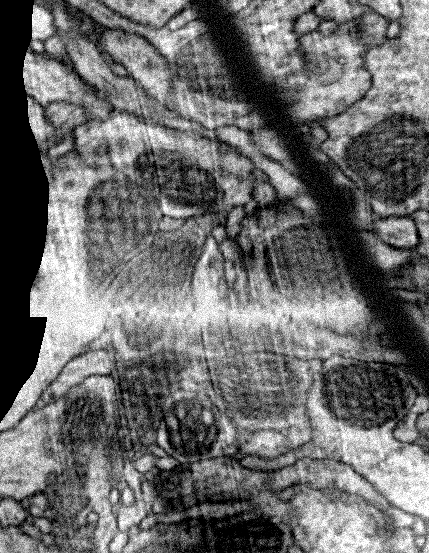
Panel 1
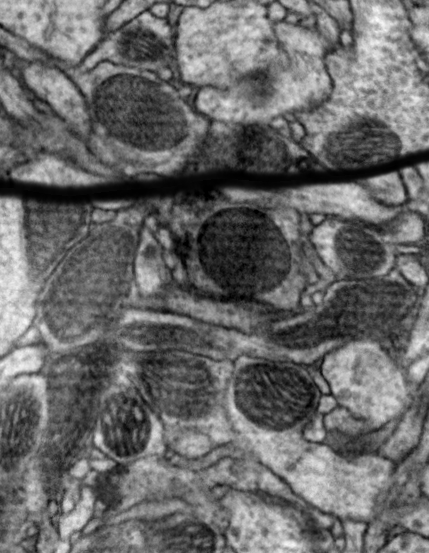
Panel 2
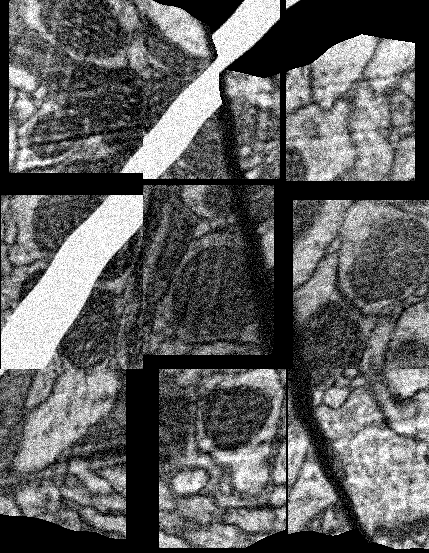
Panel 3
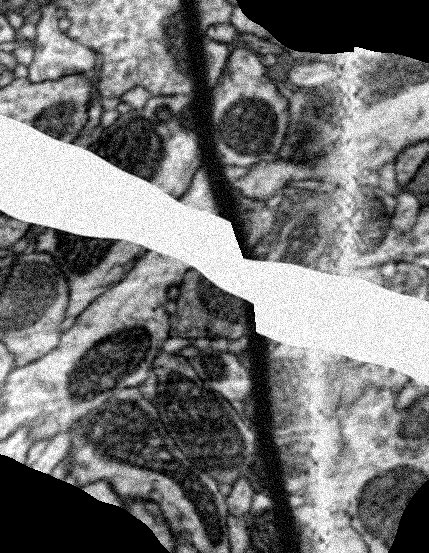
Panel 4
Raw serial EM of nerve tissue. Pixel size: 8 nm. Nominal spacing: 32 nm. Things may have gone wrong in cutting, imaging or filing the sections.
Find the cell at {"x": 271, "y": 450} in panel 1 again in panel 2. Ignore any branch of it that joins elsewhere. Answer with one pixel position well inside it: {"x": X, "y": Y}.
{"x": 193, "y": 446}

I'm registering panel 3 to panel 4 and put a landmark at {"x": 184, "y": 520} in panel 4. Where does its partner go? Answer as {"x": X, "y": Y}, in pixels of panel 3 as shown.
{"x": 171, "y": 20}

